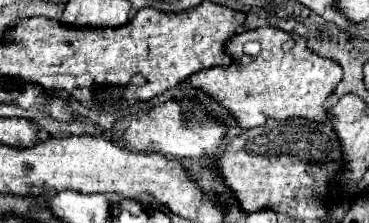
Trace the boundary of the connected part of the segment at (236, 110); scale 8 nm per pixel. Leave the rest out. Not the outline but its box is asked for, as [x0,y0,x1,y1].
[184,28,342,128]

